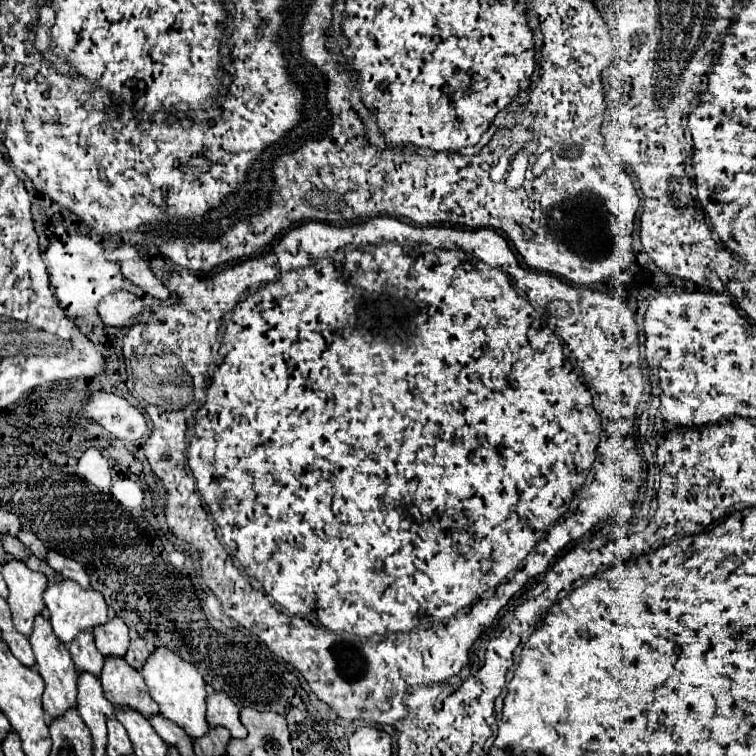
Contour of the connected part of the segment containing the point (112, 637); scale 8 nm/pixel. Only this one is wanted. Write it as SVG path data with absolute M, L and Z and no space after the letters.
M119 616L111 618L105 626L95 628L93 636L95 636L97 650L105 658L125 658L129 648L129 628Z

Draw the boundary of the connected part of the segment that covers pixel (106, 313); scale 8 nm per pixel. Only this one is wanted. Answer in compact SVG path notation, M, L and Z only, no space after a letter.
M125 290L109 294L97 306L101 320L107 326L115 326L115 328L127 326L131 318L137 318L141 314L141 310L143 310L143 300L135 298L131 292L125 292Z

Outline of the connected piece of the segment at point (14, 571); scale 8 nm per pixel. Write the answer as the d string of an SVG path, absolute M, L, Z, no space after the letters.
M21 560L7 562L1 566L1 572L9 586L7 602L13 612L13 624L23 636L31 636L35 616L45 610L43 592L47 588L47 578L29 570Z

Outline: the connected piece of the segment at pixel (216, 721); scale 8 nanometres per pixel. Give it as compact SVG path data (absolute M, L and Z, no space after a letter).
M213 692L207 698L207 722L211 726L229 728L235 738L245 738L247 730L239 720L239 708L223 692Z

